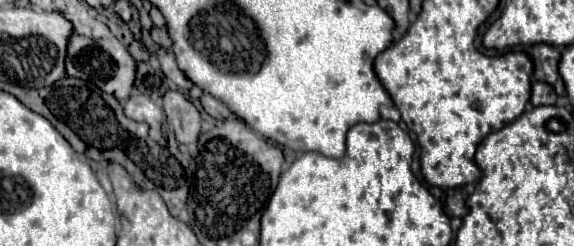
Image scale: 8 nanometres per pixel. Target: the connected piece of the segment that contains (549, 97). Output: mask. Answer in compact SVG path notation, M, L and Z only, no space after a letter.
M533 81L531 85L531 105L555 105L555 91L549 83Z

